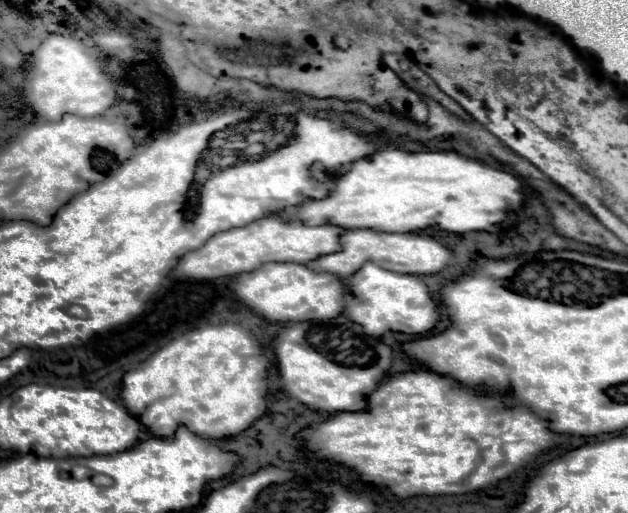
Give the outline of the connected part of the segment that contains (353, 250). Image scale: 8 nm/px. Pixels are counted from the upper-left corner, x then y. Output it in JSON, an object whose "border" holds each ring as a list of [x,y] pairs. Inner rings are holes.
{"border":[[[352,229],[346,231],[340,237],[342,251],[324,255],[312,263],[308,263],[314,271],[324,271],[324,273],[334,273],[340,277],[350,277],[354,275],[366,261],[374,261],[380,267],[396,273],[412,273],[412,275],[434,275],[440,273],[448,261],[450,261],[450,247],[442,243],[440,239],[428,237],[428,235],[418,235],[418,233],[384,233],[376,229]]]}

